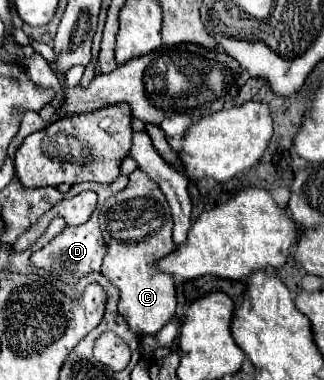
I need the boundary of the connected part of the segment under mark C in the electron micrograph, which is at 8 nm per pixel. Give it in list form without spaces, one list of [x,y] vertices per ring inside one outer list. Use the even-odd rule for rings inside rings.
[[[135,169],[129,175],[129,185],[117,195],[109,197],[101,207],[101,233],[107,243],[107,255],[103,259],[101,273],[119,287],[121,291],[119,313],[129,323],[129,329],[137,335],[155,335],[161,327],[165,327],[175,317],[177,299],[175,299],[173,277],[153,269],[153,263],[169,255],[175,247],[171,229],[173,229],[173,219],[171,219],[169,205],[163,193],[159,191],[159,187],[141,169]],[[149,221],[153,221],[153,233],[141,239],[125,237],[123,229],[135,229]]]

